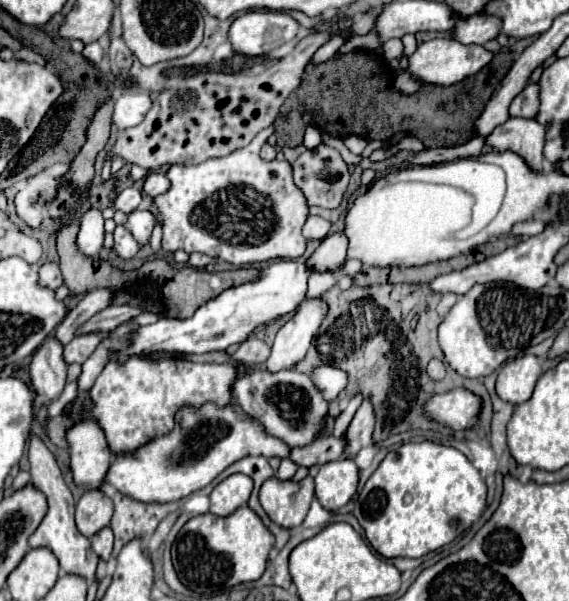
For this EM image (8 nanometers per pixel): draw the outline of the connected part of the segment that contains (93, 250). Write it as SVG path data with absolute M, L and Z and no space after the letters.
M98 209L86 211L82 217L82 229L80 229L80 251L82 255L96 257L104 243L104 219Z

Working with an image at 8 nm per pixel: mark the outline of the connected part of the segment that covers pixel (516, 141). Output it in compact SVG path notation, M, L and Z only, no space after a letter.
M510 117L506 123L498 125L484 141L496 151L514 151L530 163L534 169L542 169L542 147L544 147L544 131L536 119L518 119Z

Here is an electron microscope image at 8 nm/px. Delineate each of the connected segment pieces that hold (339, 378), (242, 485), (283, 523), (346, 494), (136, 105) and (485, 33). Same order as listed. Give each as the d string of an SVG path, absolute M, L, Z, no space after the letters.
M318 367L312 375L314 383L318 385L318 389L324 391L326 399L336 399L336 395L346 387L348 379L346 379L346 373L342 369L336 369L336 367Z
M236 473L236 475L226 477L210 493L210 513L218 515L218 517L232 515L238 507L248 503L252 487L254 487L254 483L248 475Z
M308 475L304 481L278 481L268 479L260 489L260 503L268 517L282 529L302 525L314 497L314 479Z
M352 459L330 461L316 473L316 497L326 511L338 511L354 495L358 487L358 467Z
M130 91L122 93L116 99L112 123L118 129L126 129L126 127L138 125L144 119L144 115L148 113L150 103L152 103L150 95L146 95L146 93L130 93Z
M472 15L458 19L452 37L464 45L484 45L500 31L500 19L490 15Z

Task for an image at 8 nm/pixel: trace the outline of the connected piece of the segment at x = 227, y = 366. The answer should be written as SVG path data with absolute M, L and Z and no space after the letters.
M130 357L118 365L106 363L90 389L94 409L92 417L102 427L110 451L114 455L132 453L156 437L164 437L174 429L174 417L182 407L198 409L204 403L228 407L232 401L232 383L252 371L246 363L194 363L188 359L148 361L144 357Z

